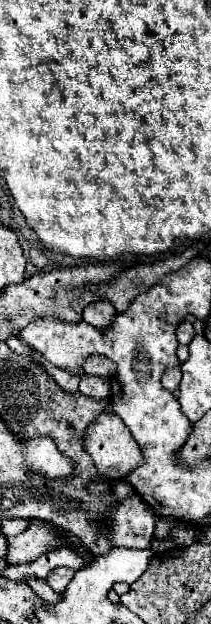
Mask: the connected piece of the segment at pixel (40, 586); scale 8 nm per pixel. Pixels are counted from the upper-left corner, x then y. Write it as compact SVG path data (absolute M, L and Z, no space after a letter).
M29 578L29 582L27 582L31 588L33 588L33 592L37 592L37 596L45 602L45 604L59 604L61 600L63 600L63 594L59 594L59 592L53 592L51 588L49 588L49 584L45 582L45 580L41 580L41 578Z

